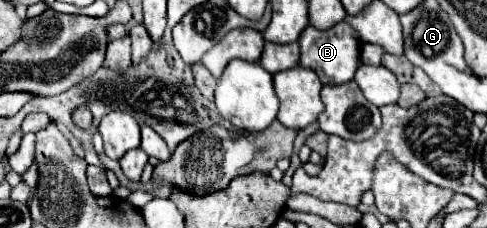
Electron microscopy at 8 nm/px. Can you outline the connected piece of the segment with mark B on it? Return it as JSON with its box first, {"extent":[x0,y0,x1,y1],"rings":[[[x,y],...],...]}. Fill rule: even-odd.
{"extent":[299,21,361,85],"rings":[[[341,21],[339,25],[335,25],[331,29],[325,29],[325,31],[315,29],[313,25],[307,25],[307,29],[301,31],[299,45],[301,45],[301,65],[307,69],[313,69],[323,85],[339,85],[339,83],[351,81],[357,67],[361,65],[359,35],[345,21]]]}

